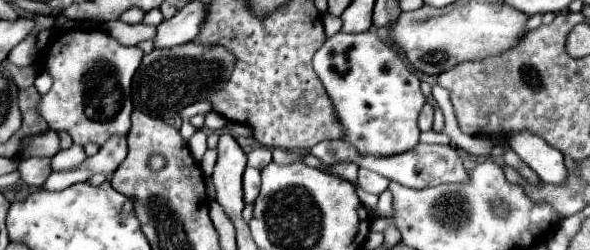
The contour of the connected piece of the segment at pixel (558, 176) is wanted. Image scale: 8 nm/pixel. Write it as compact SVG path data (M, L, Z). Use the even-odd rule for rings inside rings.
M521 131L521 135L509 135L507 143L541 177L543 183L563 185L567 181L563 155L555 147L549 147L541 137Z

